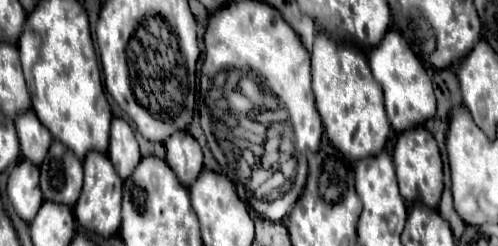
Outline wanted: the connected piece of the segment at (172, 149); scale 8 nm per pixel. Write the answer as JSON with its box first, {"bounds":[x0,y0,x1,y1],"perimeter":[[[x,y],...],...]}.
{"bounds":[166,133,202,187],"perimeter":[[[174,133],[166,141],[166,163],[184,187],[190,187],[202,171],[202,149],[190,133]]]}

